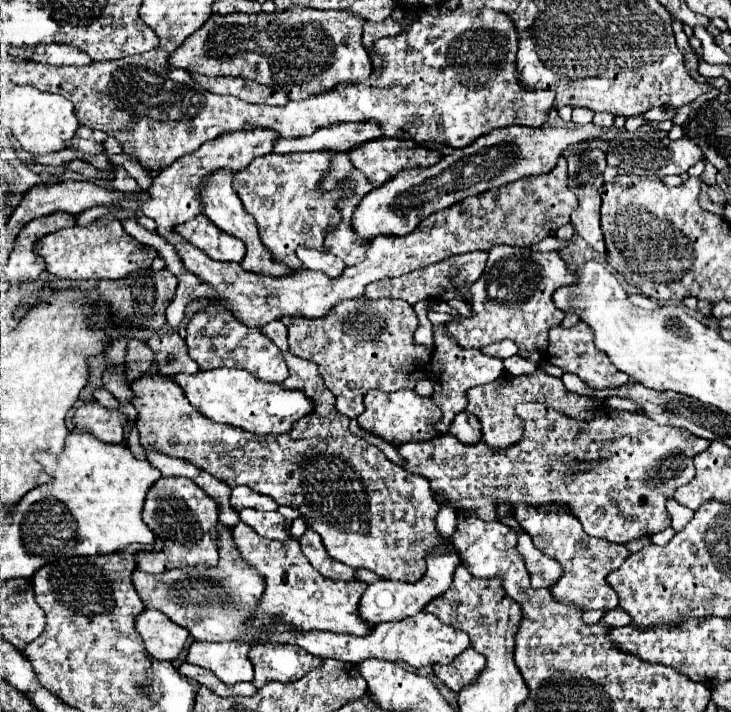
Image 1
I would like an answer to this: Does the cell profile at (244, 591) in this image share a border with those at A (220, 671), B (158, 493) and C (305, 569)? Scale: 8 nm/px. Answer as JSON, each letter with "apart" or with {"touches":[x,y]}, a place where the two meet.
{"A":{"touches":[215,641]},"B":{"touches":[189,566]},"C":{"touches":[256,573]}}

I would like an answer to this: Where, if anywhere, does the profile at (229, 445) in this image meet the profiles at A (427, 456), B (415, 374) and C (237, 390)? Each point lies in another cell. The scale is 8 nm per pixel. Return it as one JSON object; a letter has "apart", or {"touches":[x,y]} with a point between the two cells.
{"A":{"touches":[427,480]},"B":{"touches":[323,382]},"C":{"touches":[243,428]}}

